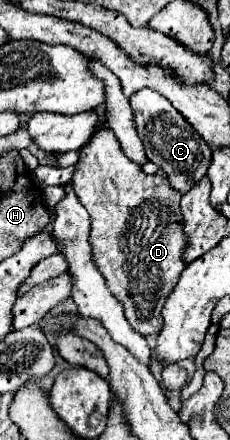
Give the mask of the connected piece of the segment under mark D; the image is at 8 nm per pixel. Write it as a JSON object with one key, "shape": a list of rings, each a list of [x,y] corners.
{"shape":[[[104,123],[98,125],[90,141],[80,147],[78,153],[80,159],[74,165],[76,171],[72,177],[72,187],[78,195],[78,201],[90,213],[90,245],[96,267],[104,275],[110,293],[124,305],[124,315],[128,323],[140,335],[158,333],[164,325],[160,319],[162,305],[186,267],[186,263],[182,261],[182,253],[188,247],[188,235],[184,233],[184,219],[180,215],[180,191],[170,185],[168,177],[164,177],[164,171],[158,171],[156,175],[146,175],[136,163],[132,163],[124,155],[114,133]]]}

